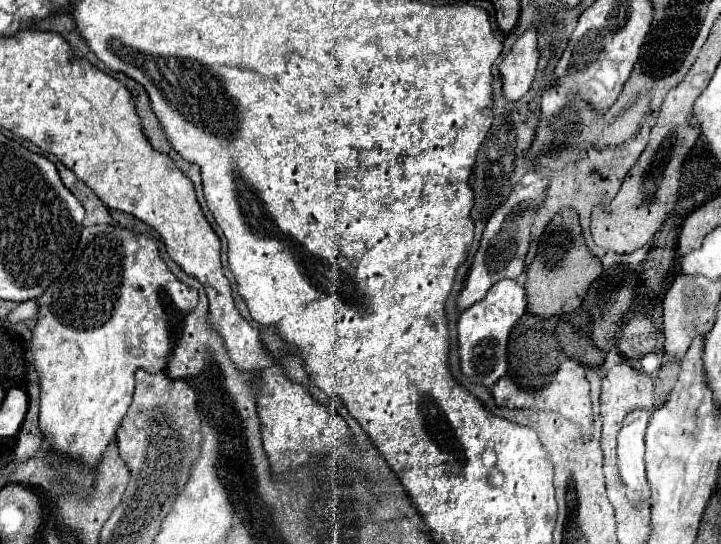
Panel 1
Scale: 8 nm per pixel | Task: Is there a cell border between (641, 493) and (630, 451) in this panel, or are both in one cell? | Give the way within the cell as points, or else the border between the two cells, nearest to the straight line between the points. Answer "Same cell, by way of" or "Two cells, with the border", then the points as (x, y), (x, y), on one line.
Same cell, by way of (632, 472)

